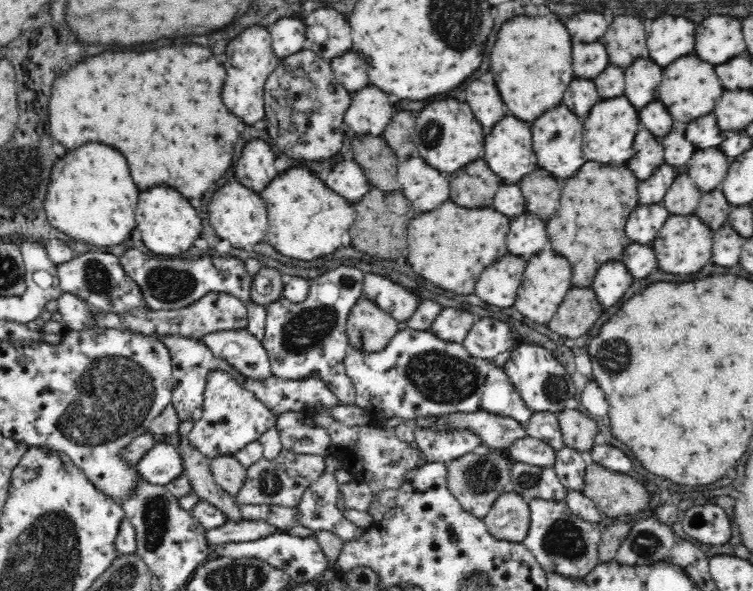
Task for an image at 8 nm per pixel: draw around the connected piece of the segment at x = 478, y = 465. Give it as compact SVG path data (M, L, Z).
M490 452L482 456L468 453L446 463L447 487L466 512L483 519L510 481L511 459Z

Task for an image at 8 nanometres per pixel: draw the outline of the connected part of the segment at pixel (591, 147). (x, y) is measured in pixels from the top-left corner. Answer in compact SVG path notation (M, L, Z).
M626 96L602 100L594 104L588 118L584 120L584 154L588 160L596 160L602 164L624 164L634 156L632 140L638 132L638 112L628 102Z

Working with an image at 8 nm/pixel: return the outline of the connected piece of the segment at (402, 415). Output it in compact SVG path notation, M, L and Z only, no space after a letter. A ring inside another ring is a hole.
M401 325L398 332L392 336L392 340L386 344L386 348L382 348L380 352L364 352L363 350L358 350L350 345L346 350L343 365L346 375L352 379L354 389L356 390L355 404L358 405L358 407L367 410L370 414L373 414L376 419L402 419L406 422L407 420L417 419L420 417L449 415L461 412L469 413L486 411L495 415L512 417L514 420L518 420L520 424L525 425L526 422L528 422L528 418L530 418L530 415L533 413L522 400L522 397L519 395L516 387L511 385L509 376L506 374L504 367L498 367L491 359L481 359L470 356L463 343L446 342L445 340L438 338L438 336L436 336L431 330L414 330L407 325Z

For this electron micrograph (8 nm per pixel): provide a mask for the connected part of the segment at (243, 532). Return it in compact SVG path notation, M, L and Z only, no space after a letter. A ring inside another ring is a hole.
M244 520L230 521L218 528L205 532L207 543L210 547L214 544L224 544L224 542L237 543L253 540L260 540L262 537L283 532L265 520Z

